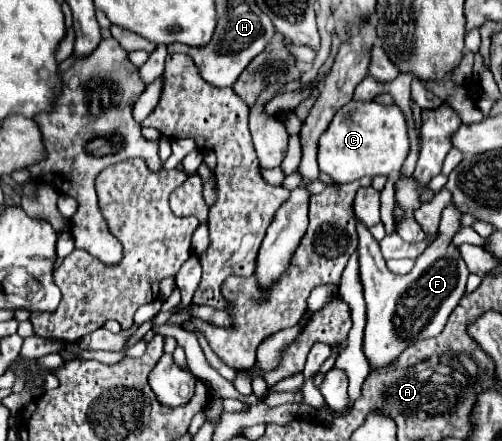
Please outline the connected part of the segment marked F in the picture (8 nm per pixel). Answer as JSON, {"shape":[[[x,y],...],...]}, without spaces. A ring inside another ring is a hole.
{"shape":[[[450,203],[442,211],[438,237],[416,259],[414,269],[408,275],[394,275],[388,271],[378,241],[362,223],[358,223],[360,277],[368,307],[368,323],[364,329],[362,351],[372,371],[382,371],[392,367],[392,363],[398,359],[398,355],[404,349],[408,349],[408,345],[426,337],[440,335],[452,309],[462,299],[470,271],[464,259],[460,257],[458,247],[452,243],[454,235],[460,231],[460,219],[462,219],[462,211],[454,203]]]}

